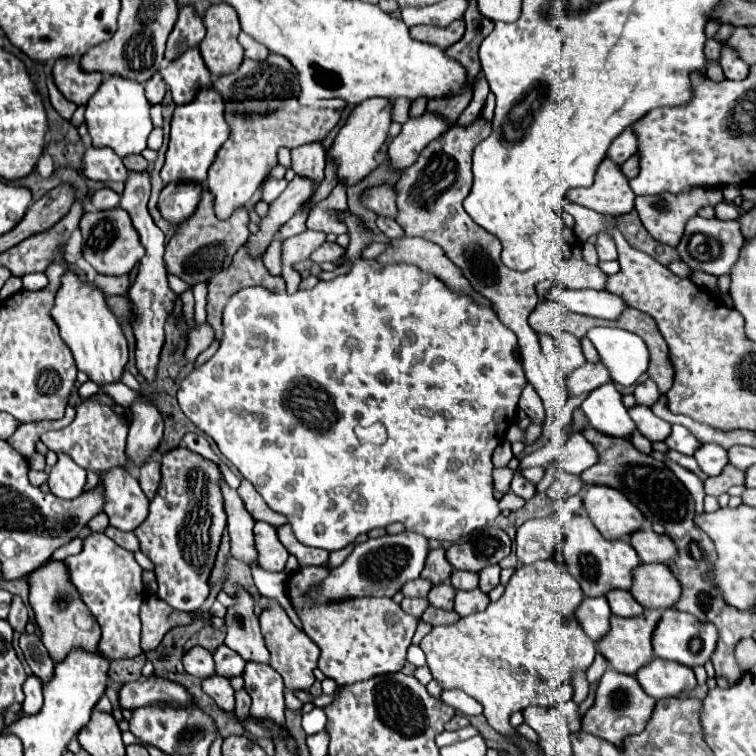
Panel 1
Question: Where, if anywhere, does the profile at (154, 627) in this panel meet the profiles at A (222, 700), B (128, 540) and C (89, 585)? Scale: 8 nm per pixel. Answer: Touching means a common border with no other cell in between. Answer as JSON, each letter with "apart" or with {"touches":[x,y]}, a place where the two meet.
{"A":"apart","B":"apart","C":{"touches":[140,623]}}

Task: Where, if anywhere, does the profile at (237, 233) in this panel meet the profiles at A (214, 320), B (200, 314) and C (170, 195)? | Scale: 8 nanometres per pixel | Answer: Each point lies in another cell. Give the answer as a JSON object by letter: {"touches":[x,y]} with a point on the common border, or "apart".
{"A":{"touches":[229,264]},"B":{"touches":[199,283]},"C":{"touches":[195,208]}}

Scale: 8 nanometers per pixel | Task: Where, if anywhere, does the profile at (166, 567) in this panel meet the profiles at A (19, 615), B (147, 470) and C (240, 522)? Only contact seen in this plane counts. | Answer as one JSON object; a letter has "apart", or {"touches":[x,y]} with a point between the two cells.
{"A":"apart","B":{"touches":[160,478]},"C":{"touches":[223,503]}}

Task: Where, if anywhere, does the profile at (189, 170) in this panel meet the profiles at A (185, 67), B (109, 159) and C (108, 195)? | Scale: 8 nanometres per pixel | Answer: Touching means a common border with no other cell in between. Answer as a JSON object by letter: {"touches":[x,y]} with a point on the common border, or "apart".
{"A":{"touches":[194,96]},"B":"apart","C":"apart"}

